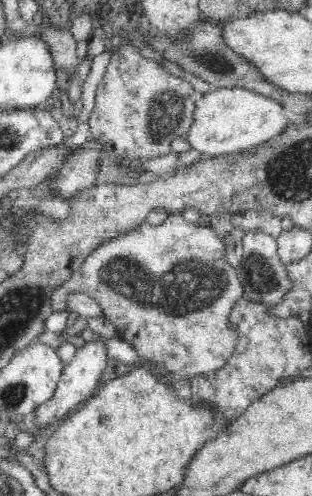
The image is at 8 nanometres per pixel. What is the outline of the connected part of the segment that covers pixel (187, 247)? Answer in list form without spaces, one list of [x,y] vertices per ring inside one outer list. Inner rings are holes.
[[[182,212],[169,213],[159,226],[144,222],[135,231],[95,248],[79,271],[54,288],[51,306],[54,312],[65,311],[69,294],[85,293],[101,306],[104,317],[115,326],[117,336],[134,347],[147,366],[157,367],[171,380],[192,382],[197,376],[223,368],[235,352],[239,333],[235,325],[229,325],[229,314],[244,298],[238,274],[227,262],[225,244],[209,220],[187,222]]]

